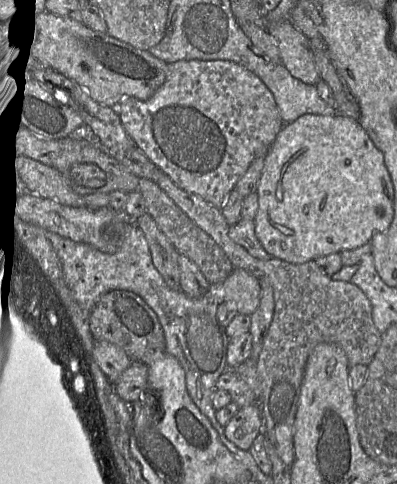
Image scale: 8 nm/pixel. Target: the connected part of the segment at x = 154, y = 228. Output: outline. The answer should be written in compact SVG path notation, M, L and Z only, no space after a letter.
M148 212L137 217L135 223L143 231L148 242L152 262L167 286L173 290L181 290L178 266L179 252Z

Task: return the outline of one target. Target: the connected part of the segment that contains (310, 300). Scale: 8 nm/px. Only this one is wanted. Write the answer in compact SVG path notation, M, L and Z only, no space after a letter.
M157 171L155 182L161 190L224 251L234 269L243 269L258 280L267 279L273 288L274 315L257 360L257 372L262 381L259 408L262 432L284 465L291 468L294 460L294 423L300 386L310 352L319 343L338 345L346 354L349 367L368 366L380 343L381 333L372 319L372 306L356 285L334 281L321 272L314 260L293 264L280 259L259 260L252 257L229 236L229 225L221 209L201 197L177 186L165 173Z

